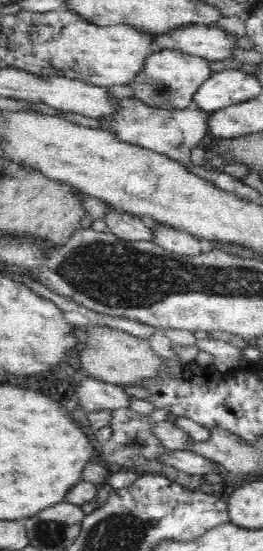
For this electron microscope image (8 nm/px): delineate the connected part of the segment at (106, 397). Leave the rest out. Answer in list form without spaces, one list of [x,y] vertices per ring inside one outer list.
[[[93,376],[90,380],[84,380],[84,384],[78,388],[78,397],[82,409],[87,413],[129,409],[133,399],[122,386],[95,379]]]

